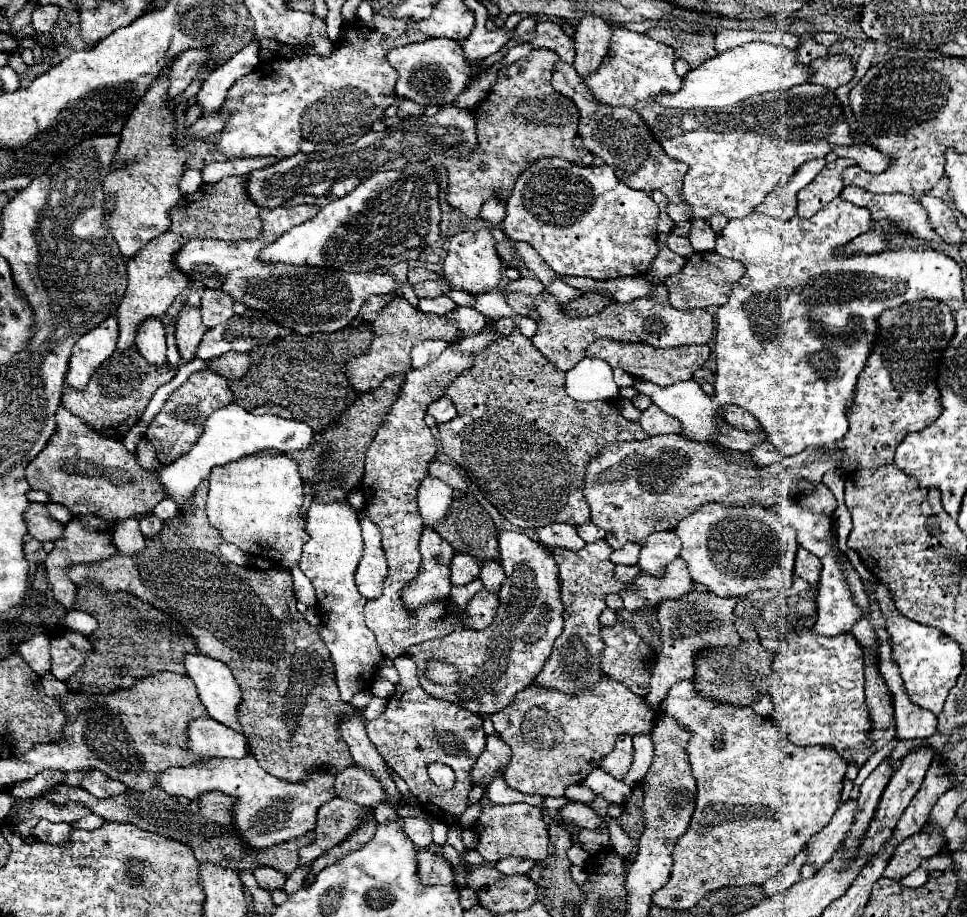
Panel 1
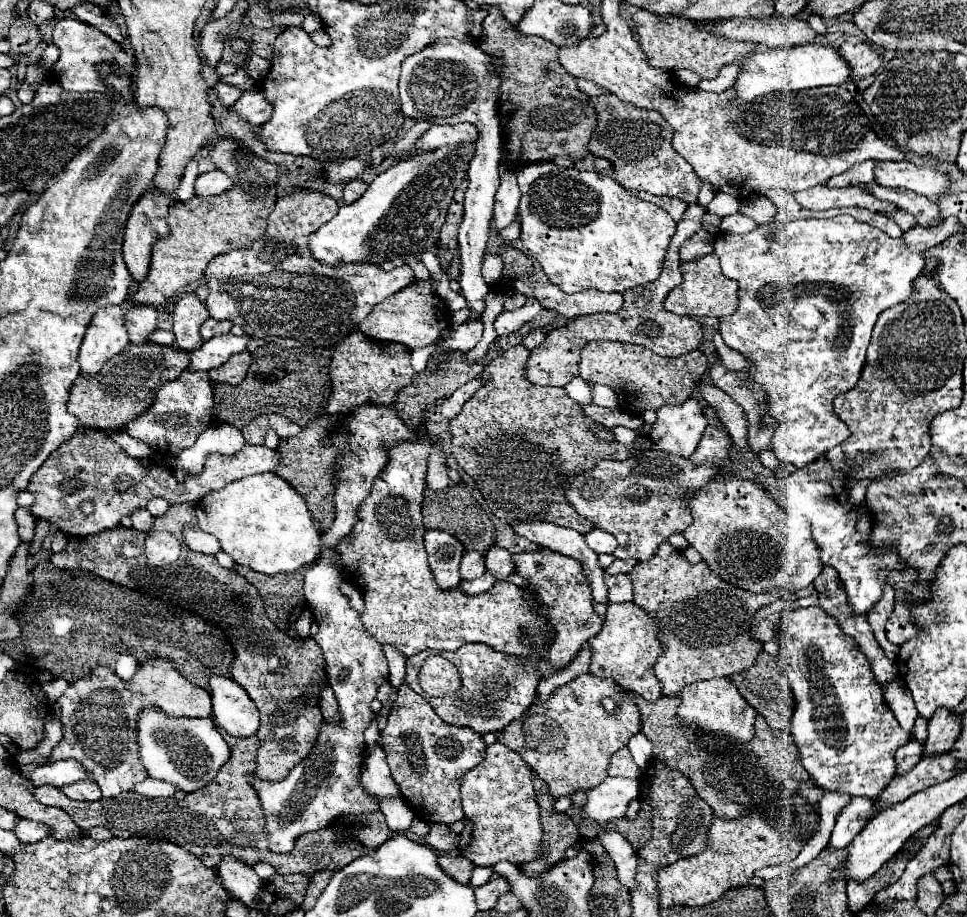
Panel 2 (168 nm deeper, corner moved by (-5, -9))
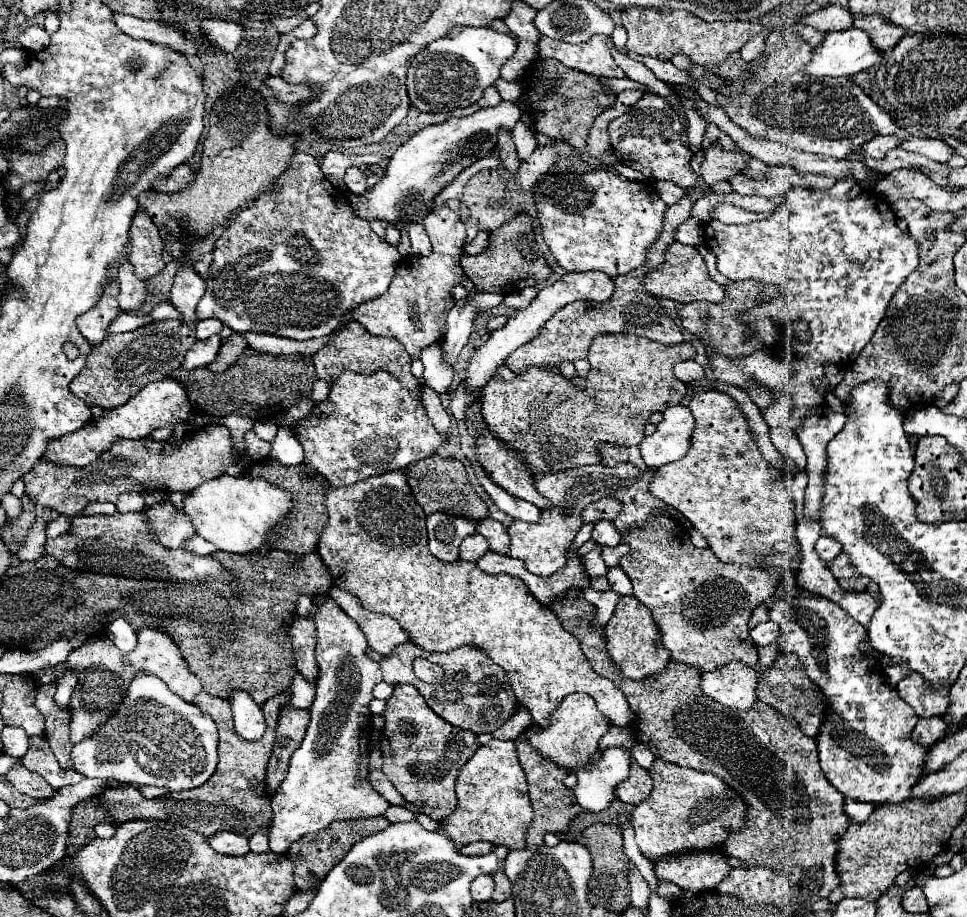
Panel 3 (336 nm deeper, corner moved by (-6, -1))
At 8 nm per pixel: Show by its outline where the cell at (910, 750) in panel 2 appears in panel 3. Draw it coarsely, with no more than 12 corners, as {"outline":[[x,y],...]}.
{"outline":[[943,717],[919,719],[913,737],[931,747],[949,731]]}

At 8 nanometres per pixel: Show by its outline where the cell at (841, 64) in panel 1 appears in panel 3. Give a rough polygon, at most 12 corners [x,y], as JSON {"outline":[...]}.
{"outline":[[879,15],[855,19],[877,49],[889,51],[905,35],[903,27]]}

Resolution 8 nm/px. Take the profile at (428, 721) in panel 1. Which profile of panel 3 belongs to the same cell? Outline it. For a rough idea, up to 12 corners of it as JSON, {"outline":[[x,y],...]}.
{"outline":[[411,685],[383,717],[383,773],[443,821],[475,733],[443,721]]}

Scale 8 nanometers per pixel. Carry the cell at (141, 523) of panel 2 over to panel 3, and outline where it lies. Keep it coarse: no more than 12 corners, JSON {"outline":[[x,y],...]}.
{"outline":[[137,491],[119,495],[119,513],[143,511],[145,501]]}

